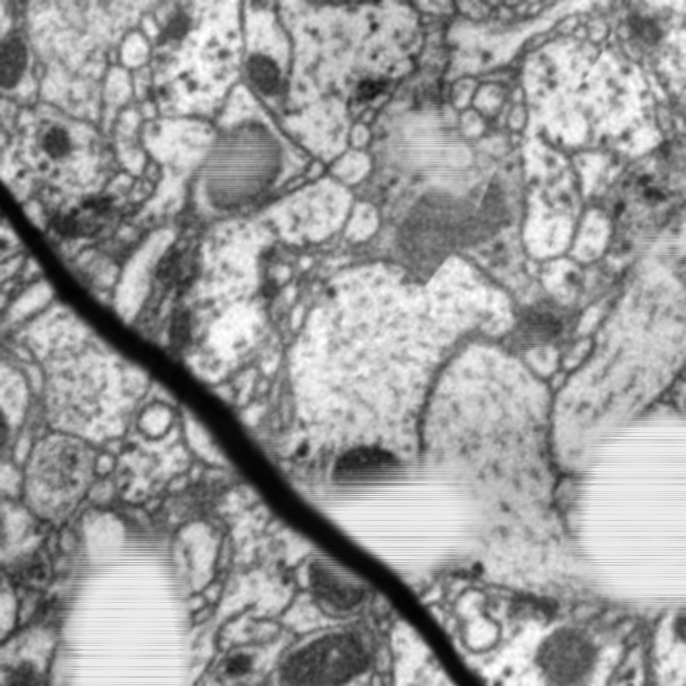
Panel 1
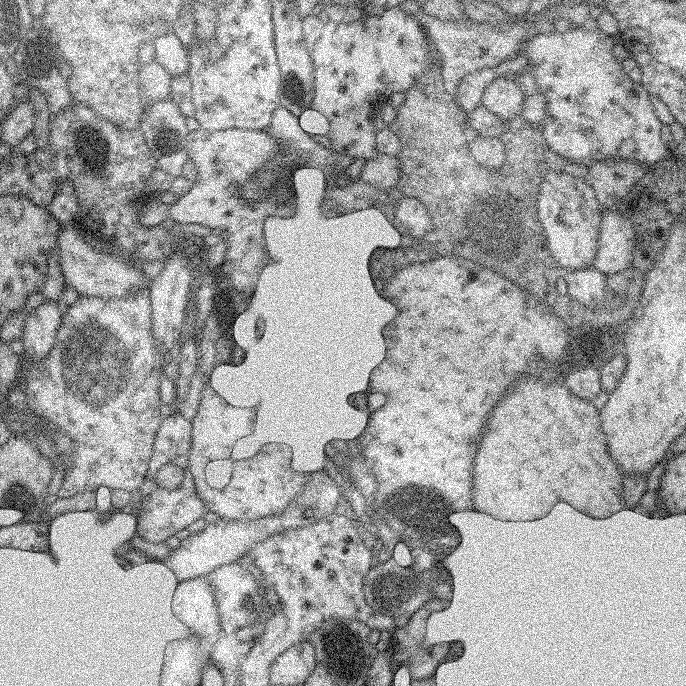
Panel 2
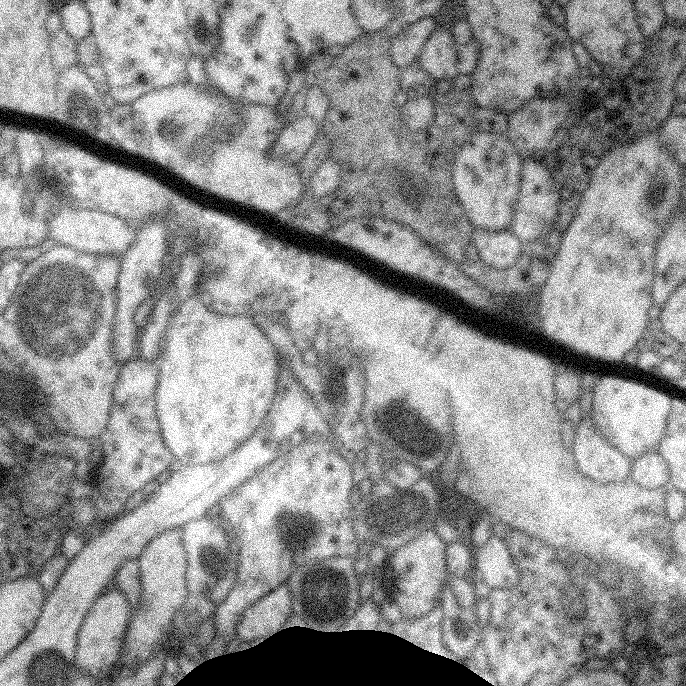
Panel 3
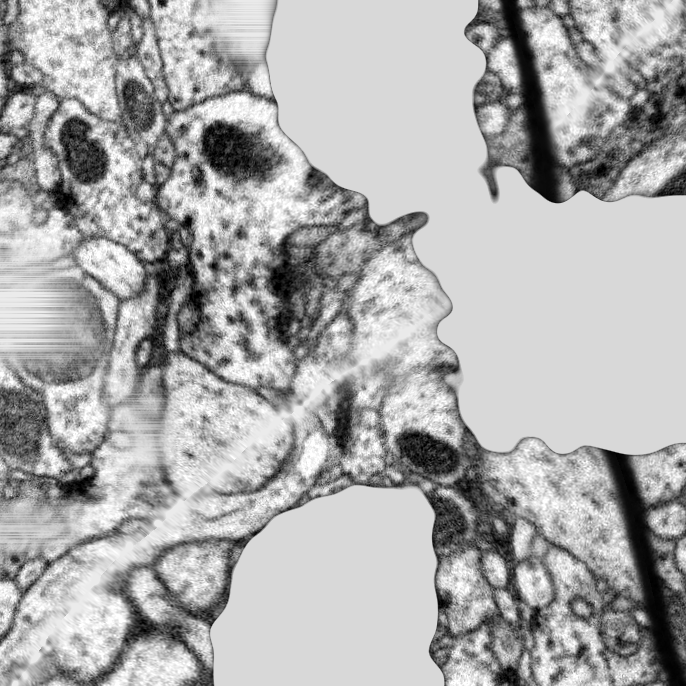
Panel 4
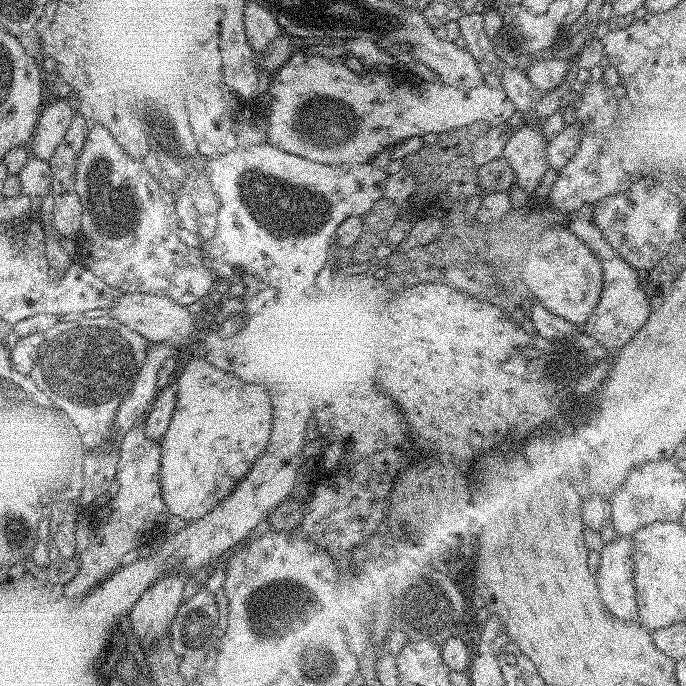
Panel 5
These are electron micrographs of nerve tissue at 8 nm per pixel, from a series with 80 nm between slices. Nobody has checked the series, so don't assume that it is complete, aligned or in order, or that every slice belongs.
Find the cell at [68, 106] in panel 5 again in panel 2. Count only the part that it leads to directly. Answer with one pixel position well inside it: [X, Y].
[17, 127]

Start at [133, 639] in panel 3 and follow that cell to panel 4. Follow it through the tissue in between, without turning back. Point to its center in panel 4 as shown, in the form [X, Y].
[193, 573]

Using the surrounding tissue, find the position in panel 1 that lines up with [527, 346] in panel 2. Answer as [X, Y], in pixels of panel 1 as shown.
[483, 322]

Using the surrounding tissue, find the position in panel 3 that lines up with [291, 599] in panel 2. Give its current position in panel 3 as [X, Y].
[259, 546]

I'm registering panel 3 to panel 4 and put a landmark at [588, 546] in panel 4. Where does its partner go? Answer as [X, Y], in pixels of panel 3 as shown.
[540, 522]

